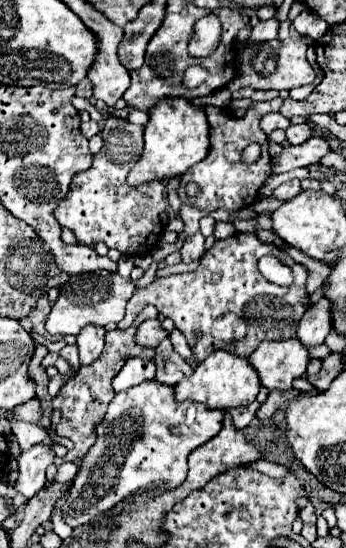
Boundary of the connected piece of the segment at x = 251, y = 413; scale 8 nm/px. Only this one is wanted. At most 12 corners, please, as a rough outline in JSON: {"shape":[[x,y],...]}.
{"shape":[[255,400],[245,408],[231,408],[235,428],[247,428],[261,404]]}

